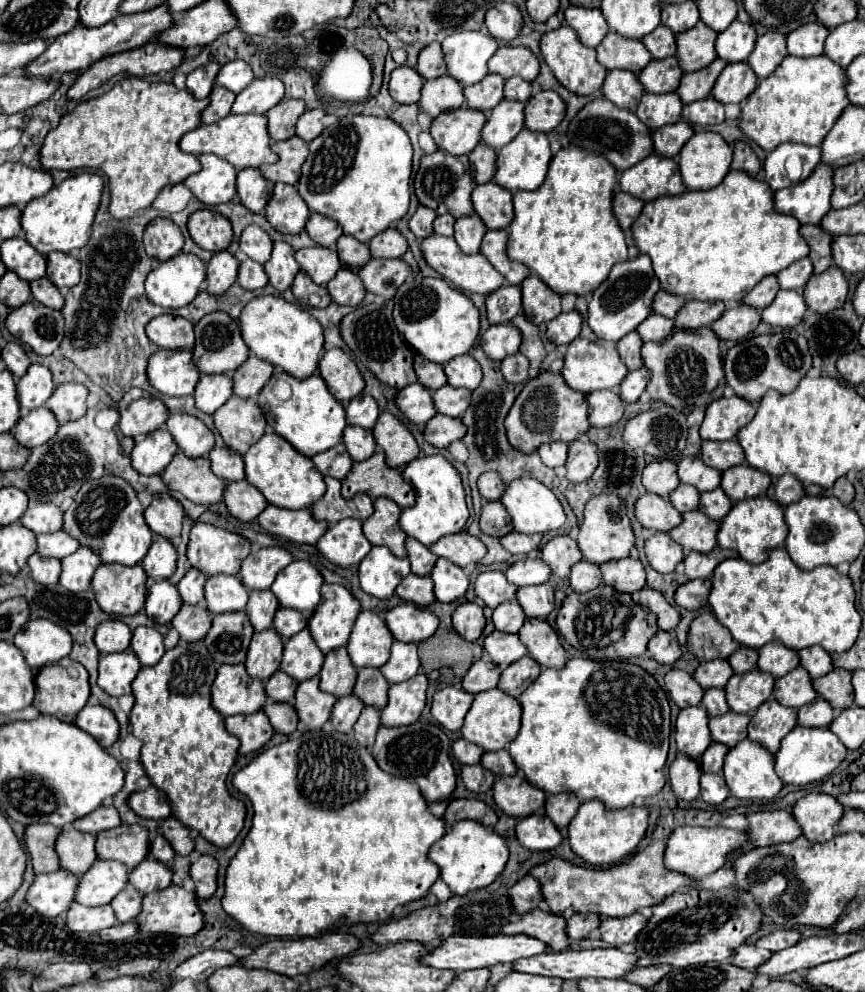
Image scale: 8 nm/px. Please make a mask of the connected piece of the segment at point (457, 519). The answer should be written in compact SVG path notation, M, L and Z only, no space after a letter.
M419 456L403 470L403 478L415 486L417 504L405 508L399 526L411 536L417 538L421 544L431 546L439 538L447 534L461 532L469 518L469 510L465 504L465 488L461 484L461 476L455 466L443 456Z

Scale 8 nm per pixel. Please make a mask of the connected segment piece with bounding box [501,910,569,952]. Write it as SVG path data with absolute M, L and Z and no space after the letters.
M531 910L521 918L505 924L501 928L501 934L529 934L545 942L555 952L569 948L569 938L565 934L565 920L561 916L543 910Z

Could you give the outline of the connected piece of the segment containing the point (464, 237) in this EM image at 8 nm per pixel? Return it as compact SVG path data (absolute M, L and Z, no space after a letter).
M477 214L463 216L455 222L455 240L465 254L479 252L485 232L487 232L487 226Z

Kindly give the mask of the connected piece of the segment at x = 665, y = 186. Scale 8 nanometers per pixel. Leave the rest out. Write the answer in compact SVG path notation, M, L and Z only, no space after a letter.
M657 152L649 154L639 164L623 170L619 188L645 202L659 196L679 196L687 190L679 174L677 160L657 156Z

